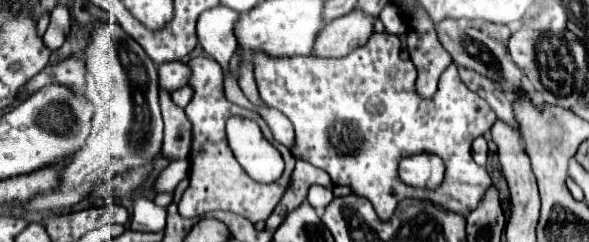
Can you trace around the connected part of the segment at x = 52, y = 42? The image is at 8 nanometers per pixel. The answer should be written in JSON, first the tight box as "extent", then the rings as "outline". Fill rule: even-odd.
{"extent":[43,26,63,52],"outline":[[[49,26],[47,32],[45,32],[45,36],[43,36],[43,44],[45,44],[51,52],[55,52],[57,48],[63,46],[63,34],[59,34],[59,30],[55,30],[55,26]]]}

